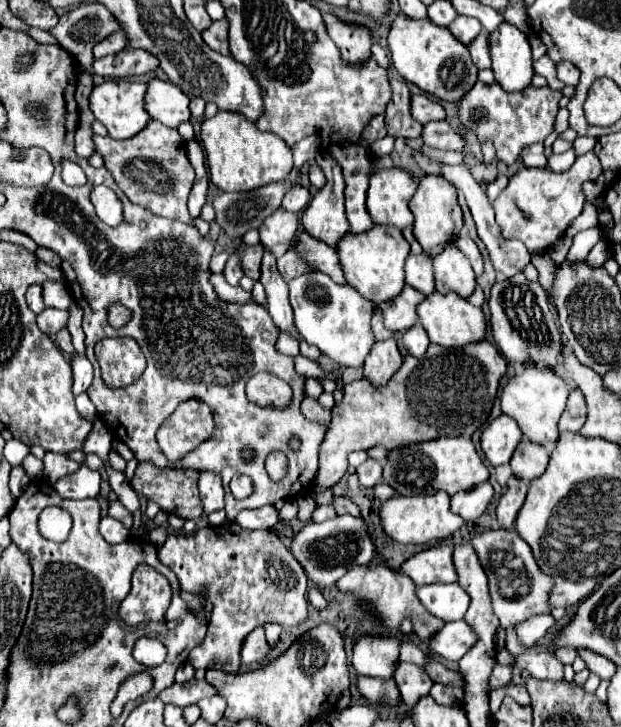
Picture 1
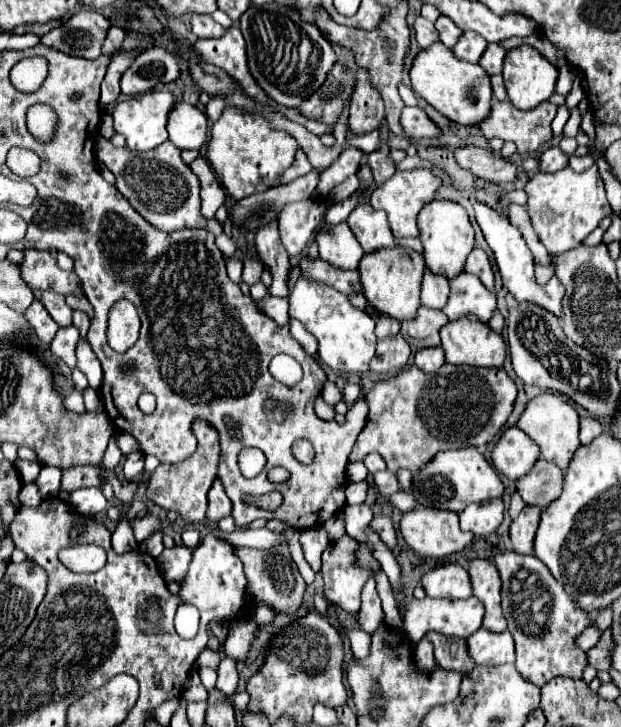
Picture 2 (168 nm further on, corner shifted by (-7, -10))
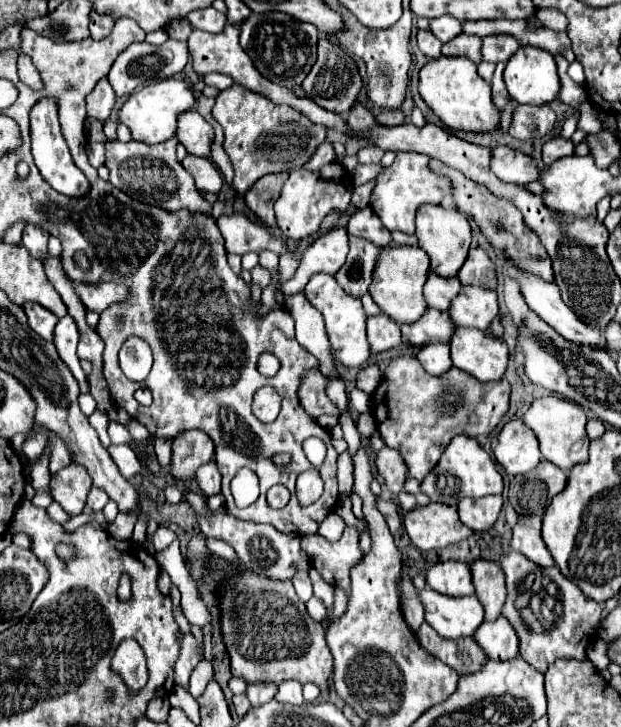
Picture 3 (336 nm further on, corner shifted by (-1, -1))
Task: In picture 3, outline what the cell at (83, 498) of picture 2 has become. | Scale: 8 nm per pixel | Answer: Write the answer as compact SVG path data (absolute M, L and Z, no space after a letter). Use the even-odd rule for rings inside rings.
M91 487L89 497L87 497L87 507L89 507L89 509L93 509L93 511L103 511L103 507L107 505L107 501L109 501L109 495L107 495L103 489Z

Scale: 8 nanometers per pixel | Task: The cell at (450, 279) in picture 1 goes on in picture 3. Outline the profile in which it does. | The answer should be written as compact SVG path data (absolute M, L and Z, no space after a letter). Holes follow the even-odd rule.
M461 287L459 297L455 297L449 315L457 327L475 327L481 331L487 331L491 321L497 317L499 307L497 307L497 293L489 289L477 289L477 287Z

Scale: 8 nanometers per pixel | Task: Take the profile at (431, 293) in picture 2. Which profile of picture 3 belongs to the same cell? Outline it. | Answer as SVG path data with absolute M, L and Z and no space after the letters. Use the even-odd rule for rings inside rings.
M431 273L425 283L425 299L429 307L449 311L449 305L459 295L459 289L461 289L461 283L455 277L447 279L447 277L437 277L435 273Z

